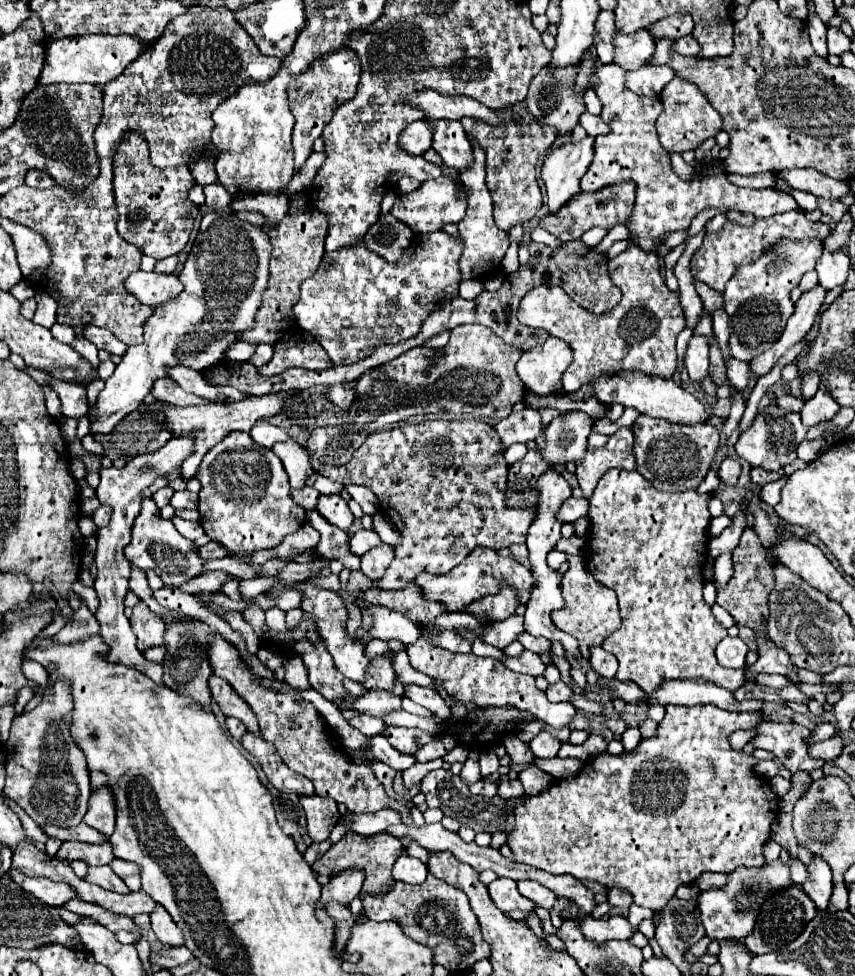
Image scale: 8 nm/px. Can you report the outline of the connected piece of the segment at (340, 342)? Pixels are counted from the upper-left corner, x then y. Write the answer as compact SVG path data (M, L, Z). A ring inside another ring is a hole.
M446 232L416 234L412 244L402 254L400 262L388 264L374 252L368 252L362 242L354 248L340 248L338 252L326 252L316 274L302 282L300 300L294 306L294 316L300 328L310 332L322 348L328 352L334 364L350 364L368 354L378 344L396 344L418 334L424 318L440 310L442 304L458 296L458 284L462 280L458 272L458 258L462 254L462 240L452 238Z

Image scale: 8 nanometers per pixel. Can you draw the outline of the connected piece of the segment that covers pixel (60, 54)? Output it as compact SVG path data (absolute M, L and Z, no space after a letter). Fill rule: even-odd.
M86 34L86 36L78 36L78 38L54 40L46 48L44 70L42 70L40 78L38 78L38 84L58 84L58 82L80 84L80 82L90 82L90 84L102 86L102 84L114 80L144 50L146 48L142 48L136 38L126 36L126 34L118 34L118 36Z

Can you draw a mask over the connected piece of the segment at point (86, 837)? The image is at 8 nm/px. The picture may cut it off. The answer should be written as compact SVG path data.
M44 824L42 830L48 836L60 838L62 842L66 842L66 840L78 840L78 842L88 842L88 844L104 844L104 842L108 842L108 836L102 836L102 832L94 832L94 828L90 828L86 824L78 824L74 828L54 828L50 824Z

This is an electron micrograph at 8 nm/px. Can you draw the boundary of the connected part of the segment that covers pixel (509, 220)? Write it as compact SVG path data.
M524 116L522 124L510 122L500 126L490 126L480 120L462 118L462 126L474 142L478 142L486 152L486 186L494 200L494 222L502 230L510 230L516 224L524 224L536 216L542 206L542 194L536 180L536 164L550 150L556 140L556 130L552 126L538 124L534 116Z

